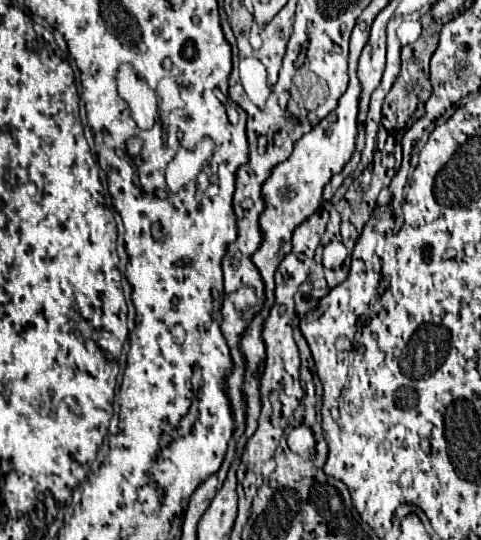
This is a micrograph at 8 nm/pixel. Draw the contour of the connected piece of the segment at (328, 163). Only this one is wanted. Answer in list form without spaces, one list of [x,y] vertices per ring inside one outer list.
[[[360,20],[352,32],[352,38],[350,38],[350,58],[348,58],[350,84],[348,84],[348,90],[338,100],[338,106],[294,144],[290,158],[286,162],[280,162],[272,170],[270,178],[266,180],[266,184],[262,188],[264,202],[266,202],[266,210],[260,218],[264,240],[258,248],[258,252],[252,256],[252,260],[262,274],[262,280],[266,284],[266,292],[272,296],[274,296],[274,272],[276,272],[278,264],[282,262],[282,258],[292,250],[292,244],[290,244],[292,230],[300,222],[304,222],[306,218],[310,218],[314,214],[314,210],[322,202],[324,186],[330,182],[332,174],[340,172],[344,168],[344,164],[354,154],[354,142],[356,142],[356,134],[358,134],[358,126],[356,126],[358,120],[356,118],[358,118],[358,104],[360,104],[360,92],[362,92],[360,80],[356,76],[356,64],[358,64],[358,56],[360,56],[364,44],[368,42],[366,36],[368,36],[368,26],[366,26],[366,22]]]

